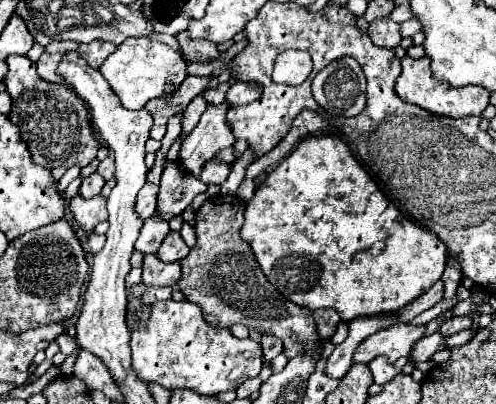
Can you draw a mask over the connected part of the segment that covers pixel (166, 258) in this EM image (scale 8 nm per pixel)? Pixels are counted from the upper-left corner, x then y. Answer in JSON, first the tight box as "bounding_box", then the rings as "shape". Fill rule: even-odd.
{"bounding_box":[157,233,189,263],"shape":[[[169,233],[167,239],[163,241],[157,257],[163,263],[175,263],[175,261],[181,261],[183,257],[187,257],[187,253],[189,253],[189,247],[181,239],[181,235],[179,233]]]}

